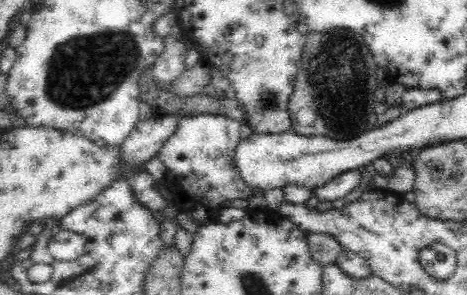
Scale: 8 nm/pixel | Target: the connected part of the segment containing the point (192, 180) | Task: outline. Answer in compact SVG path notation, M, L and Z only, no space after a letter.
M193 115L183 117L178 121L175 133L163 144L159 150L158 159L166 167L166 175L163 183L171 194L171 200L179 211L191 211L191 217L200 226L211 222L217 222L219 211L227 199L246 199L251 195L252 189L243 182L243 178L237 175L233 164L233 155L240 140L241 122L224 117L223 115Z

